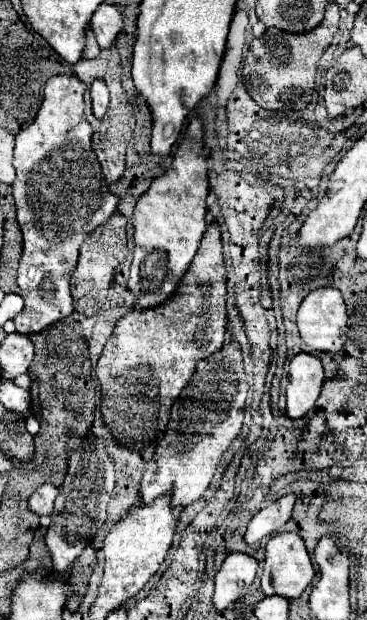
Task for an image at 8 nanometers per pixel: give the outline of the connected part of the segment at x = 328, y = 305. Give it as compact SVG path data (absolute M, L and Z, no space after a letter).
M322 287L310 291L298 309L298 329L302 341L312 351L340 351L346 343L346 327L348 327L348 313L342 299L342 293L334 287Z

